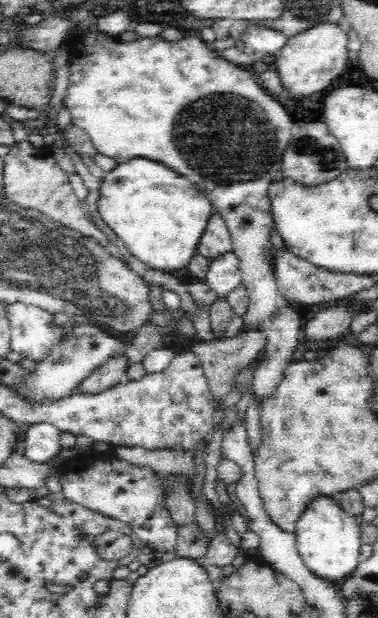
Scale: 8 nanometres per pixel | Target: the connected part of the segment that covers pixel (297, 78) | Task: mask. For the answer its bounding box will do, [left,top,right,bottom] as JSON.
[276,22,351,97]

